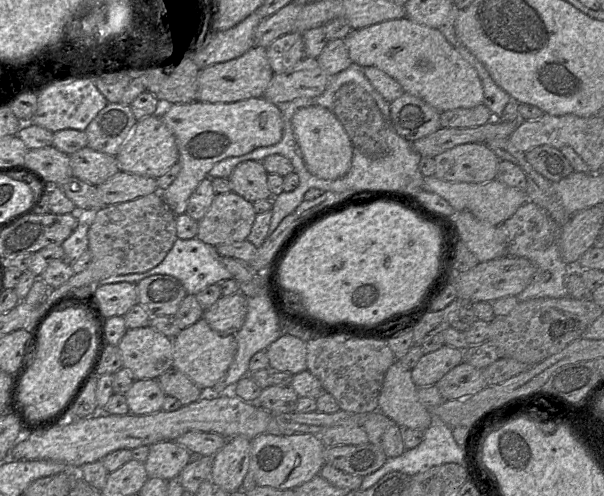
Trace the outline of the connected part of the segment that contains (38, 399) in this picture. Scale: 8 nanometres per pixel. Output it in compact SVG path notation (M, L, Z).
M69 308L53 313L44 323L35 358L19 384L16 405L32 425L57 416L70 395L87 376L95 350L95 325L82 308Z

